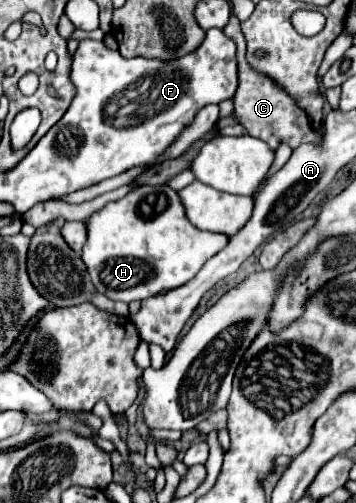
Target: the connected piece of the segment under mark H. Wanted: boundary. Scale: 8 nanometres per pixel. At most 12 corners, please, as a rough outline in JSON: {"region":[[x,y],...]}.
{"region":[[144,185],[90,215],[82,261],[130,303],[188,283],[226,243]]}

